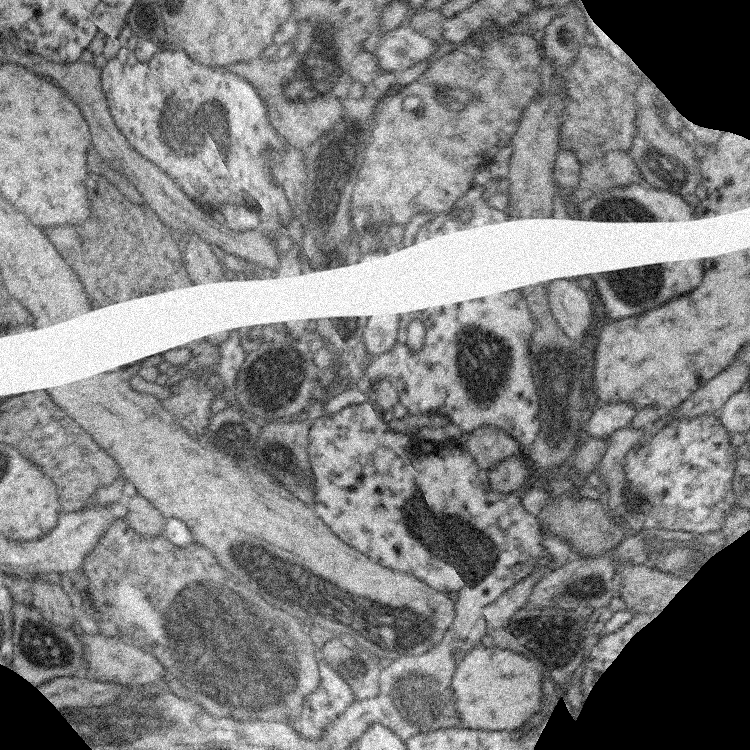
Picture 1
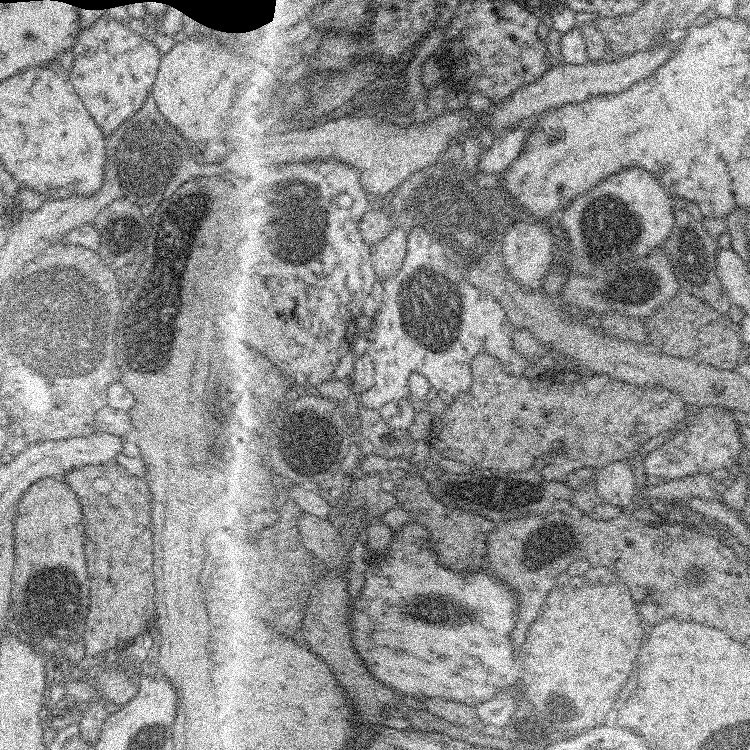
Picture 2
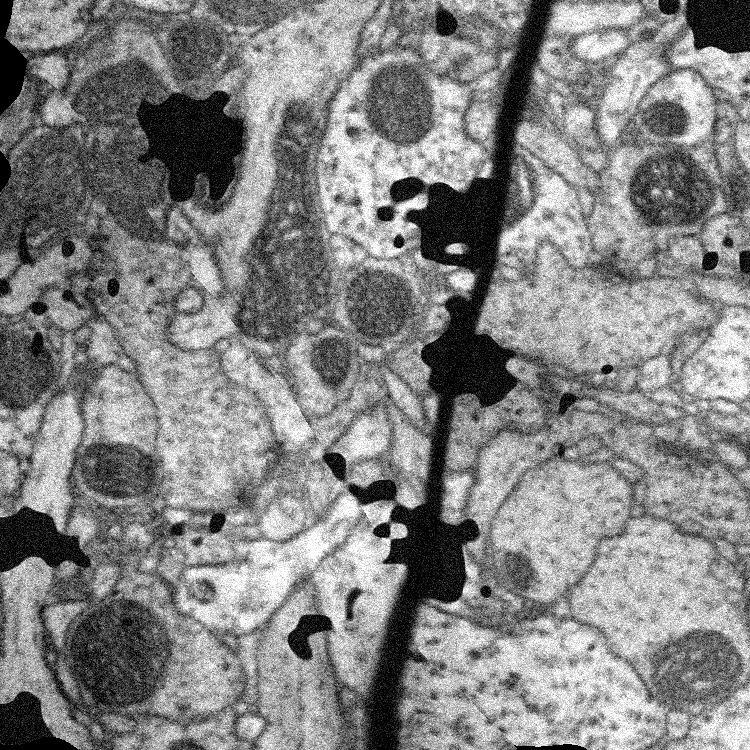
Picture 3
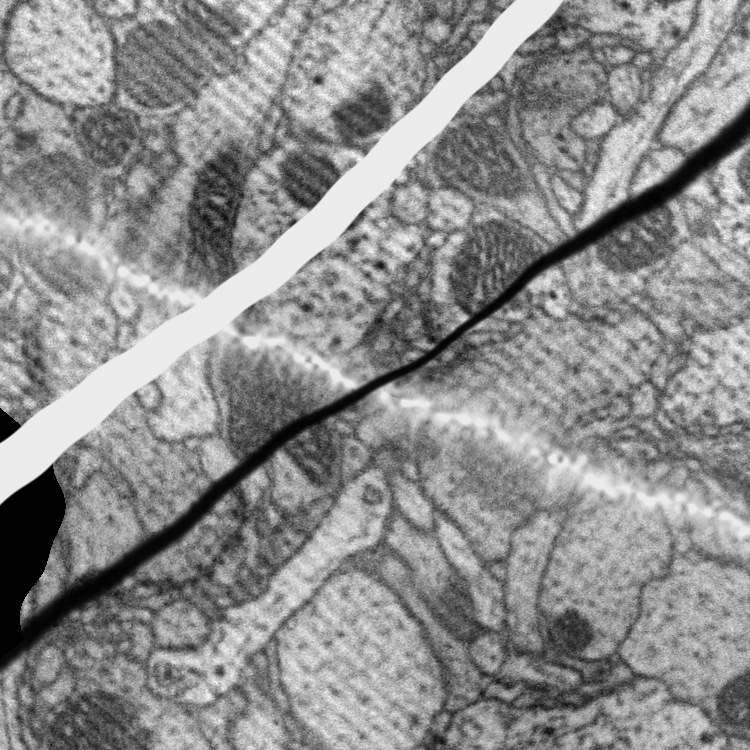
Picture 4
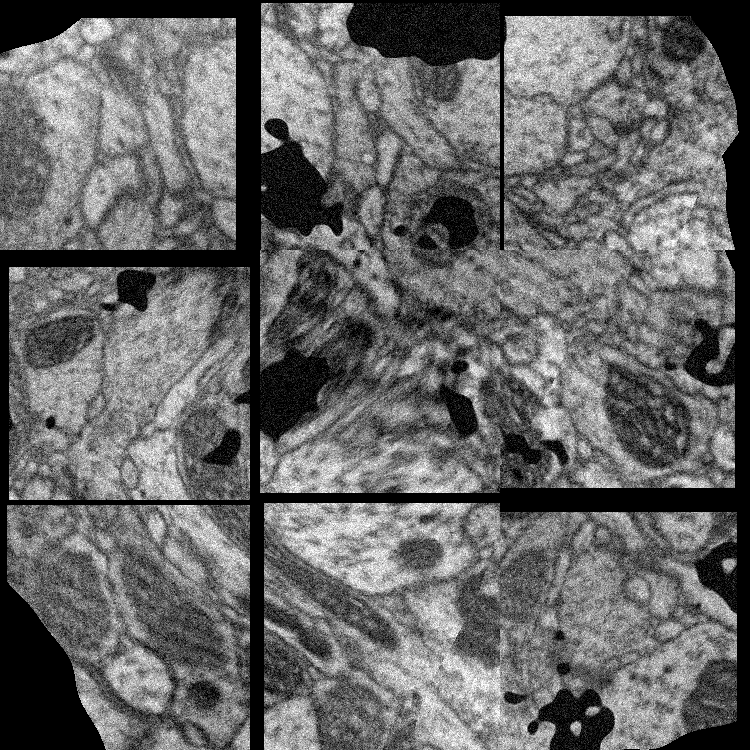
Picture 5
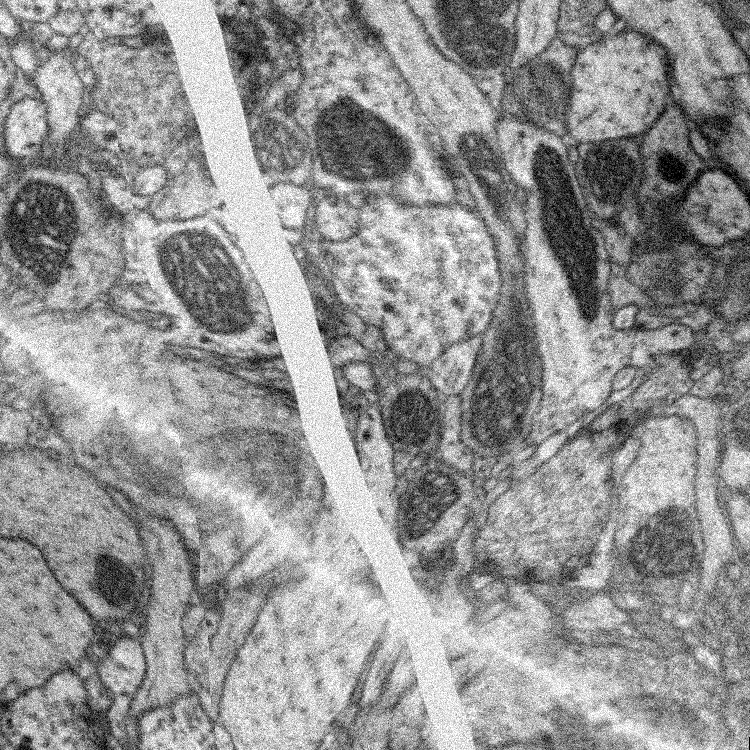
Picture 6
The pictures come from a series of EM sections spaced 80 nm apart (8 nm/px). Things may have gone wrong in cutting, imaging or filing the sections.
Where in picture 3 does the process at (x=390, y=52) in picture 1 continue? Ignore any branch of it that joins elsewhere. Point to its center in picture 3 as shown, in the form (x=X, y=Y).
(x=655, y=374)

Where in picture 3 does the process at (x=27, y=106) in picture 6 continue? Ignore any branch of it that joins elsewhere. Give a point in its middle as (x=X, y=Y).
(x=679, y=111)

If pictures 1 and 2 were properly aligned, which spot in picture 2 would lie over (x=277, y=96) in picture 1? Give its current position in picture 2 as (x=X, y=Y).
(x=529, y=564)

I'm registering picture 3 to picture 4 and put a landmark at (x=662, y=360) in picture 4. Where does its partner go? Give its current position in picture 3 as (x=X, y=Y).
(x=683, y=329)

